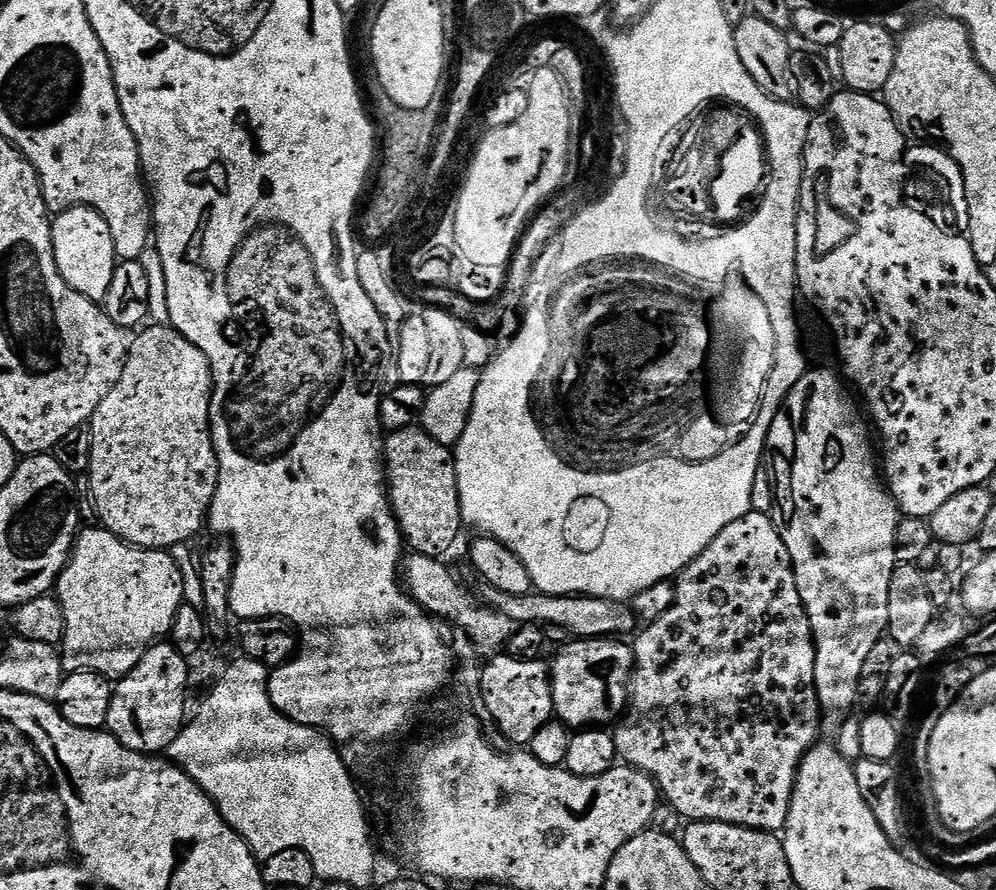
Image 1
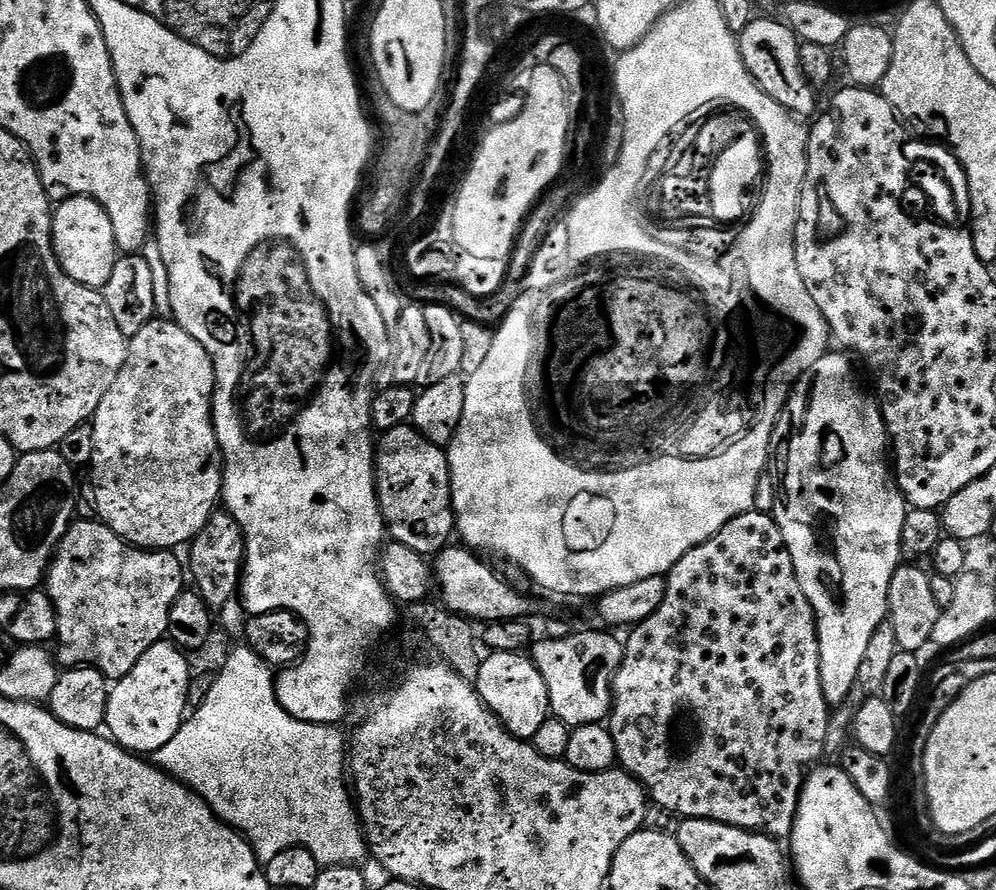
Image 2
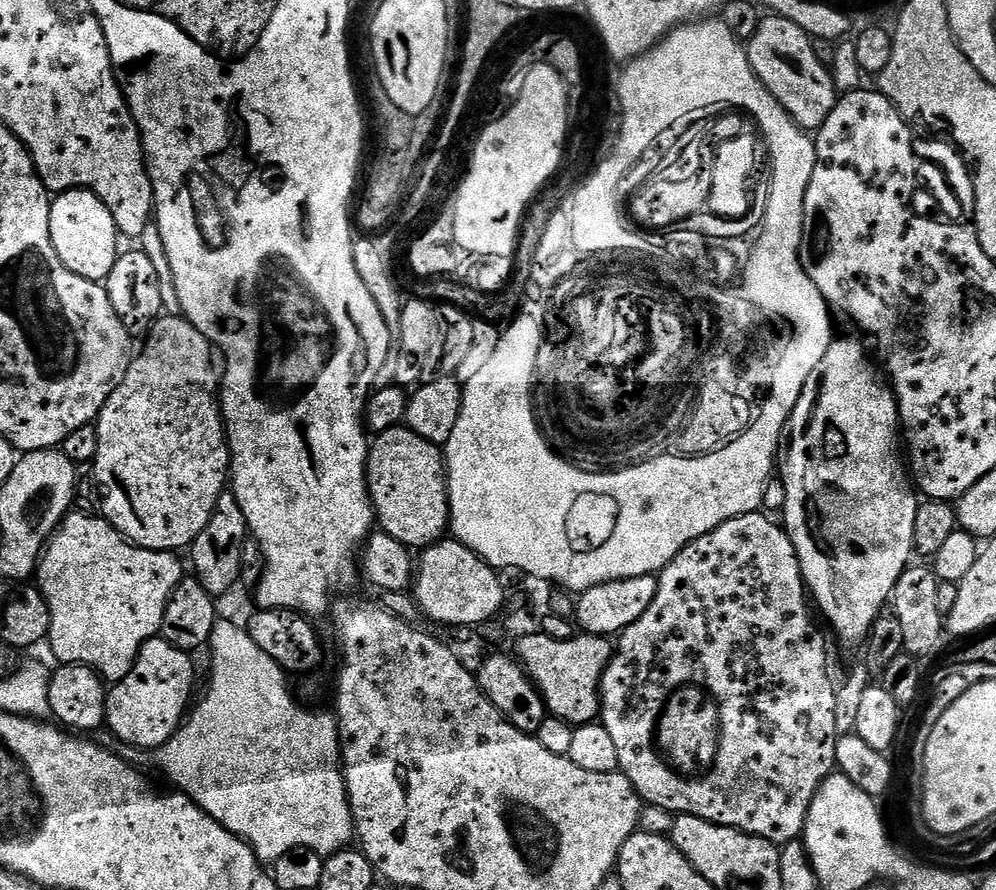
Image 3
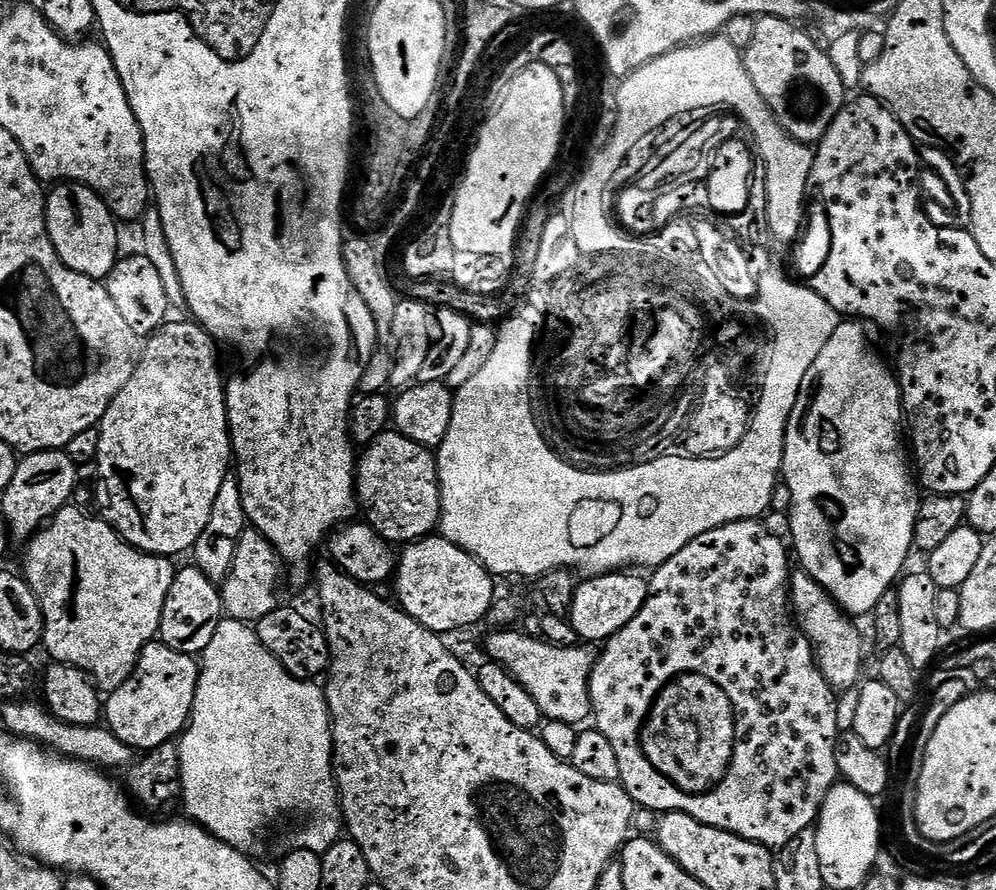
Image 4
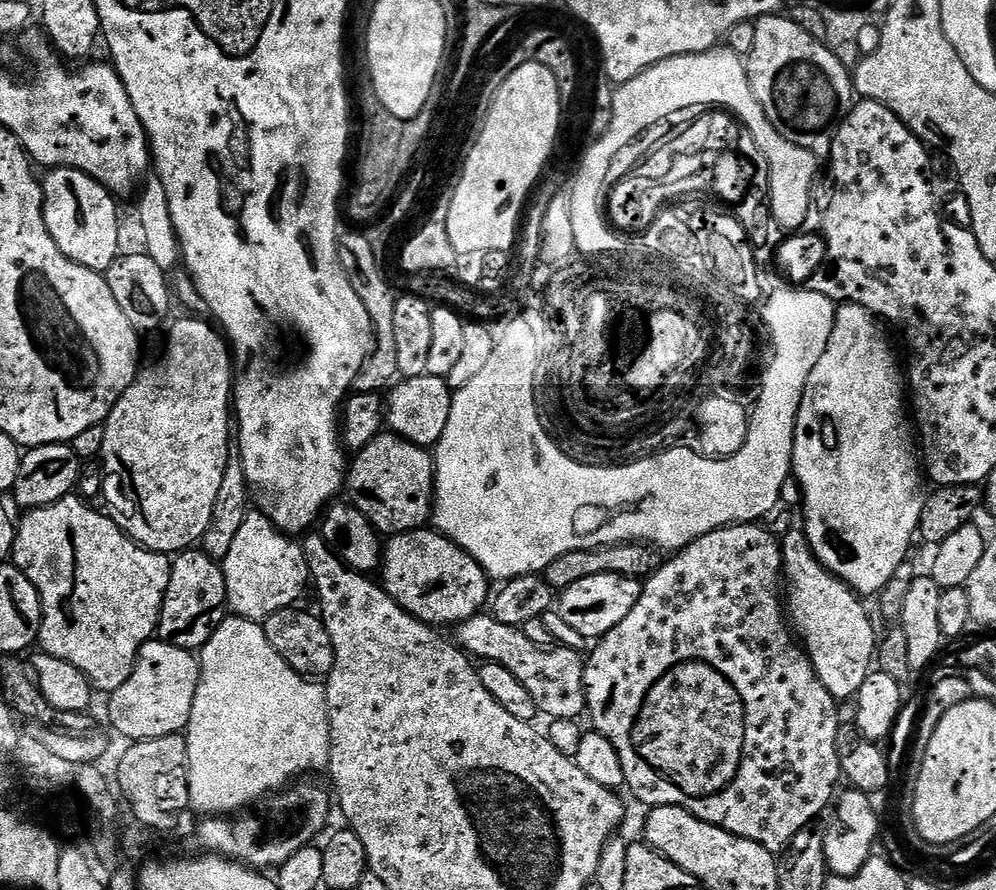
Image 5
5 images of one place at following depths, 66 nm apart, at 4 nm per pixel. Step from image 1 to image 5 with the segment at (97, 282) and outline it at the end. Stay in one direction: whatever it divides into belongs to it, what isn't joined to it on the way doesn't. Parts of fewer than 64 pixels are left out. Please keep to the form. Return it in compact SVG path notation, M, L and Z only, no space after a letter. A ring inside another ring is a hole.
M53 168L43 177L44 217L50 238L58 242L58 250L74 262L101 274L121 255L120 216L116 213L117 197L105 190L82 170Z

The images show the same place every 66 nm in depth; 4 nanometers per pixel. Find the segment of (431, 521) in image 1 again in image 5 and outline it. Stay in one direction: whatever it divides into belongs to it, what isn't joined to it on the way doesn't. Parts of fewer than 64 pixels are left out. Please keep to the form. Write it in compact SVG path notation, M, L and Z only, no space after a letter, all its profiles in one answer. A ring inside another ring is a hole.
M381 434L351 457L346 468L346 496L348 492L347 499L376 527L377 532L412 532L425 527L433 515L435 479L434 456L429 449L419 448L414 442L395 434Z

